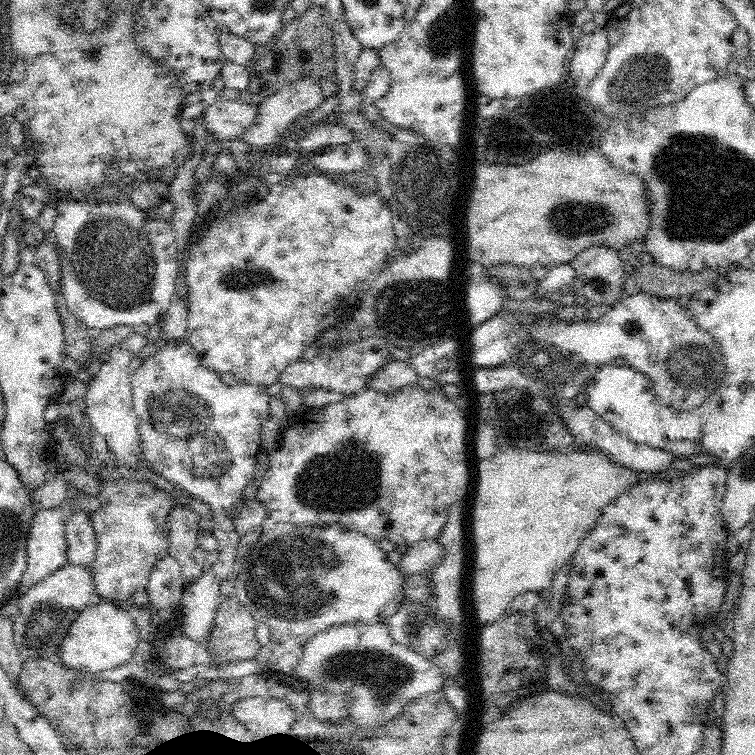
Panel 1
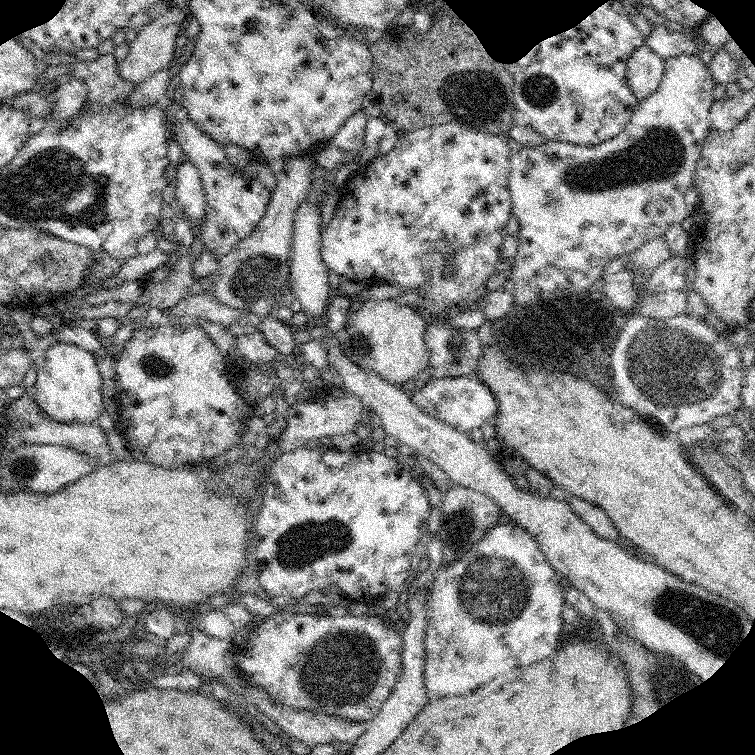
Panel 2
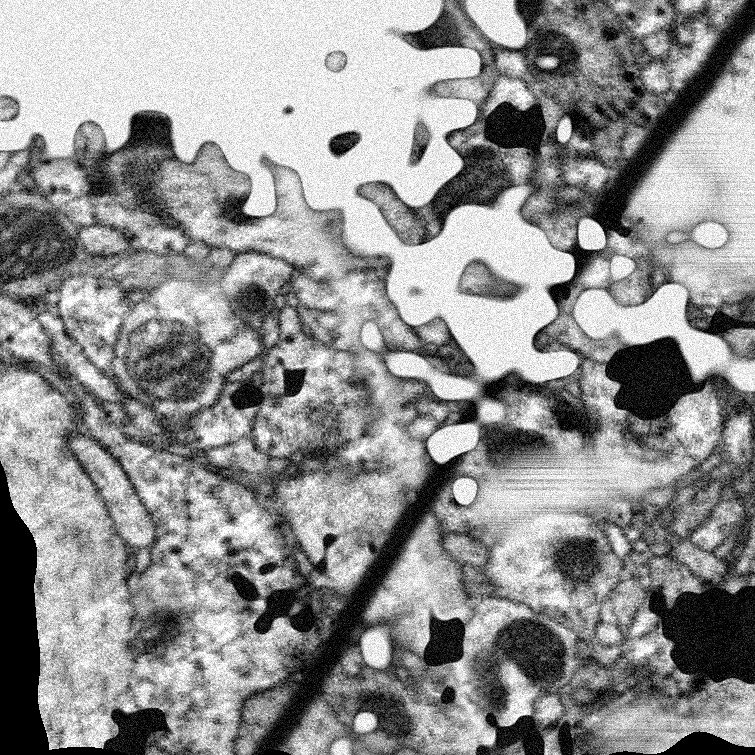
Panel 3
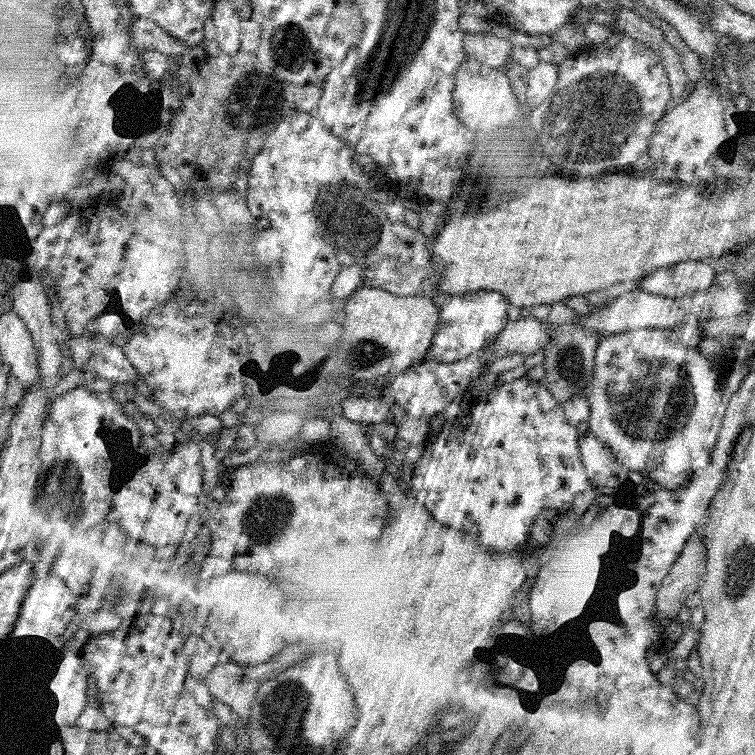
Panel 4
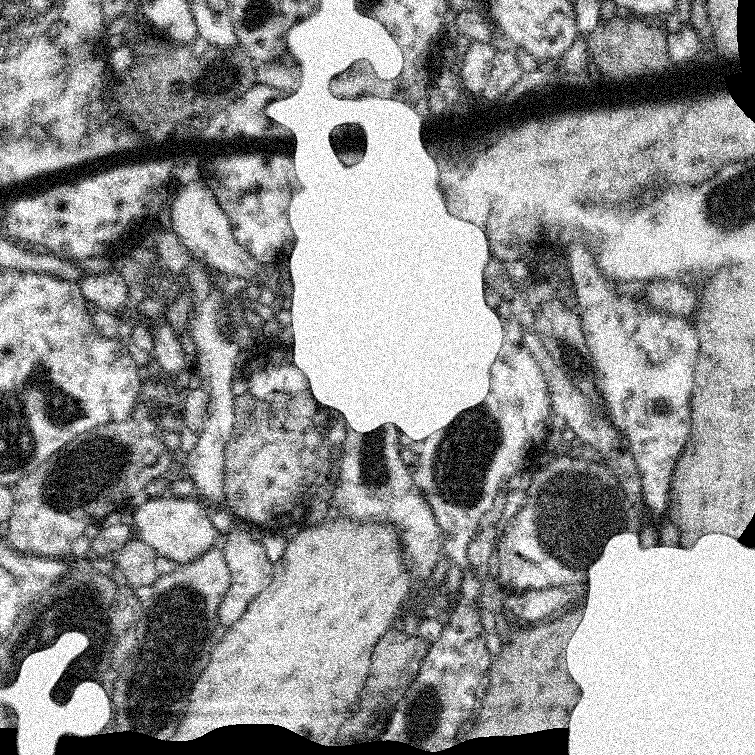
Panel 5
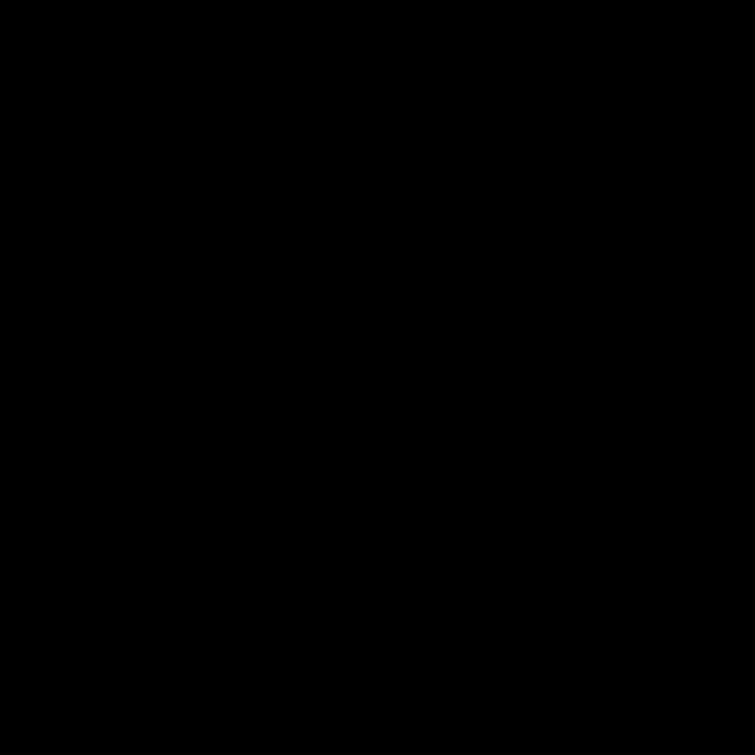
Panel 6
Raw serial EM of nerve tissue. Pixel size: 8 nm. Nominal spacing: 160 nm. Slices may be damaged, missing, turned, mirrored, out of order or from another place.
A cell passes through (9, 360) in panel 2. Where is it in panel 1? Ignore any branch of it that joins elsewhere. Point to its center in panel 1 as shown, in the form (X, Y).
(232, 639)

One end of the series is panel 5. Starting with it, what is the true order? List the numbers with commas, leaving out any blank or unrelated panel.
5, 2, 4, 3, 1

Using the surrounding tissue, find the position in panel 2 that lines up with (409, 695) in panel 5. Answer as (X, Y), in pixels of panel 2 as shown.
(91, 652)

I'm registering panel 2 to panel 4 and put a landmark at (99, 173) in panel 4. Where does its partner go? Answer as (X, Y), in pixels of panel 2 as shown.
(330, 19)

